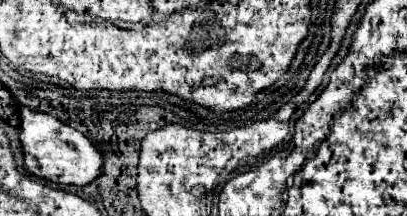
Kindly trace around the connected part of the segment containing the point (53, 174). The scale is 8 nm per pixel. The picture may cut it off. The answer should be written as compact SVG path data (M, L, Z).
M19 107L19 141L25 169L41 179L59 185L87 185L101 173L103 159L97 147L83 133L71 129L49 113Z

